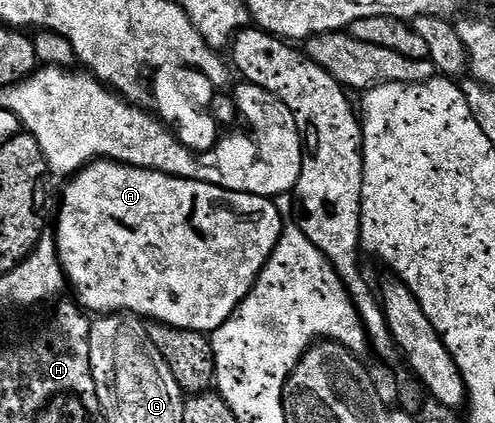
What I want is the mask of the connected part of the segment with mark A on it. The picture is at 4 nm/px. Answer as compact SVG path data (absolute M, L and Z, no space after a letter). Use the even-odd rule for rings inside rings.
M96 160L91 163L90 166L84 166L78 174L74 175L70 179L71 182L67 186L67 191L63 194L63 207L58 207L57 218L59 214L59 234L57 233L57 241L59 243L59 259L63 265L63 276L68 283L71 282L75 285L74 297L77 299L78 305L82 307L84 311L90 312L95 316L102 316L105 314L121 314L129 313L134 314L144 320L150 320L151 322L160 322L161 324L169 324L173 328L185 328L186 330L192 330L198 334L210 335L217 328L221 328L226 322L233 316L233 312L239 309L239 305L245 300L245 296L249 296L249 292L255 286L255 281L259 279L259 273L265 268L265 264L271 259L271 254L277 248L279 243L279 237L283 235L283 228L285 225L285 218L279 215L279 210L274 201L269 198L262 198L261 196L253 196L252 194L246 194L245 192L233 192L232 190L226 190L225 188L217 188L213 184L205 184L204 182L198 182L197 180L189 180L188 178L178 178L177 176L169 176L165 172L160 170L150 170L149 168L137 168L136 166L130 166L128 162L108 162L106 160Z

